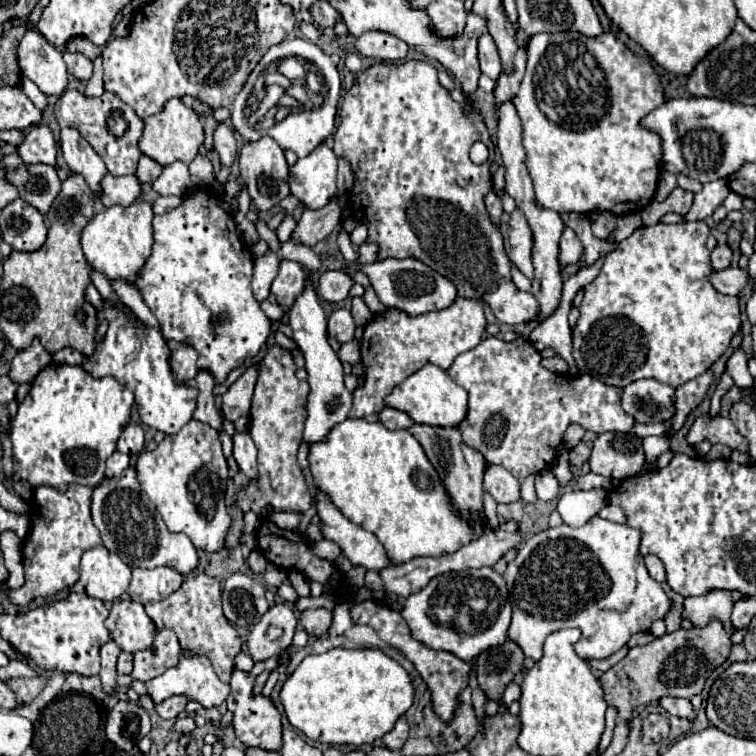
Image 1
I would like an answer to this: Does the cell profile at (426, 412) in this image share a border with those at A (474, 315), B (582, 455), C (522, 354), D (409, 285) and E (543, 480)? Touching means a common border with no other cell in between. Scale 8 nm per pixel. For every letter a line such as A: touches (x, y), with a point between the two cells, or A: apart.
A: touches (409, 376)
B: apart
C: touches (465, 390)
D: apart
E: apart

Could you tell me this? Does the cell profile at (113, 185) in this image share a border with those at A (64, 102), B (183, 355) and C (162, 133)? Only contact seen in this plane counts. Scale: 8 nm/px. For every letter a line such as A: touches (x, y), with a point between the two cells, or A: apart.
A: touches (121, 175)
B: apart
C: apart

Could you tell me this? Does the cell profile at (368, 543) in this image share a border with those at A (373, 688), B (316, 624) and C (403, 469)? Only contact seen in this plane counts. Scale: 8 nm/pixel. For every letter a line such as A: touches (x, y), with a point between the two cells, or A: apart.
A: apart
B: apart
C: touches (357, 524)

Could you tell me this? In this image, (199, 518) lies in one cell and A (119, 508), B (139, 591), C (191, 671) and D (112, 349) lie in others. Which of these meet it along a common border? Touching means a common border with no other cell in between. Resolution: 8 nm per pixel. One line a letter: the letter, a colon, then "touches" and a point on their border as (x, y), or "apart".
A: touches (159, 512)
B: apart
C: apart
D: touches (180, 428)

